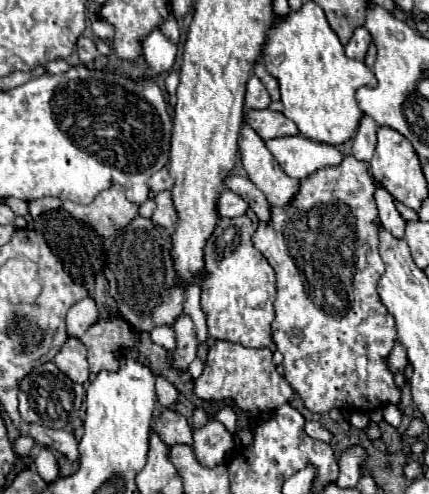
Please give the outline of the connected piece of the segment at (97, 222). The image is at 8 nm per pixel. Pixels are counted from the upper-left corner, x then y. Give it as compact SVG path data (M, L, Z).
M117 183L101 191L89 205L75 205L73 201L65 201L63 209L67 209L75 219L89 223L101 237L111 237L139 215L139 205L131 203L125 197L123 187Z

